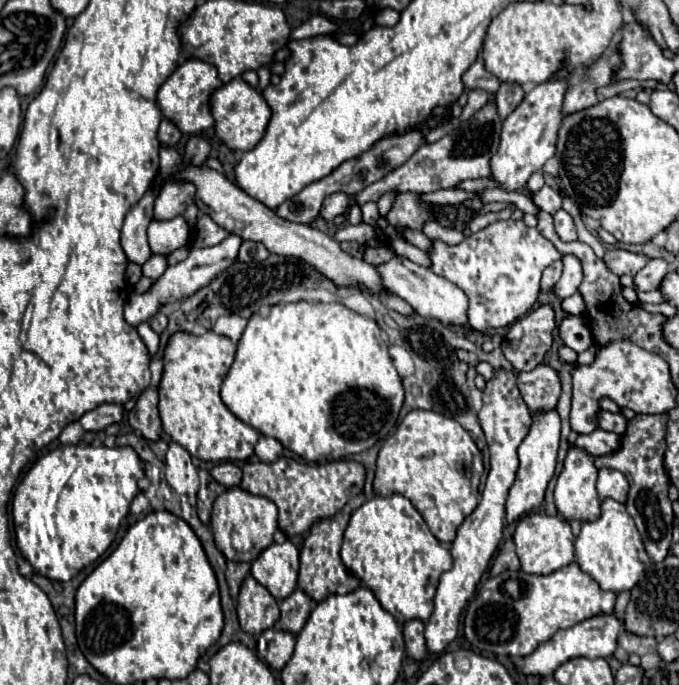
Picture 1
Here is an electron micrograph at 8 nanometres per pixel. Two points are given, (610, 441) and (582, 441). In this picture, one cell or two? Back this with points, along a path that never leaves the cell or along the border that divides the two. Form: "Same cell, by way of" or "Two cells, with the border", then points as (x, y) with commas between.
Same cell, by way of (601, 435), (594, 440), (588, 442)

